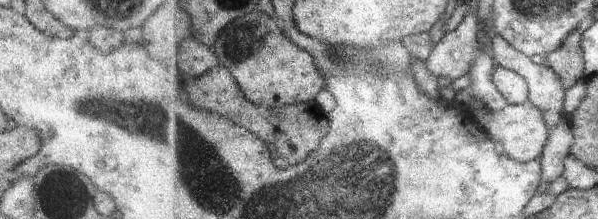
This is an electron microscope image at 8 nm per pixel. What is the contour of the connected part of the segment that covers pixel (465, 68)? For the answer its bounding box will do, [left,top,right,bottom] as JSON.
[426,16,482,78]

